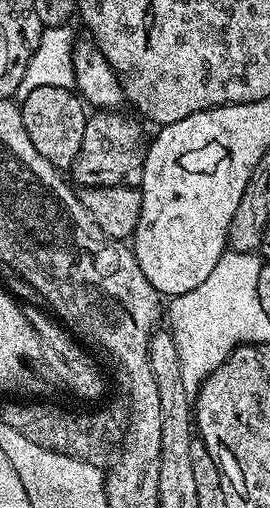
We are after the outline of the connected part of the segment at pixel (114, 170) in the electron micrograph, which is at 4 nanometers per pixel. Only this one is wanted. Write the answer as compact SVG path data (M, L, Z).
M98 109L93 112L87 118L86 121L86 128L84 129L84 141L82 142L82 149L78 154L78 159L74 162L72 168L72 174L75 175L76 178L82 182L81 186L83 188L88 187L132 187L137 188L139 184L142 182L142 166L144 165L144 161L146 160L146 148L148 146L147 140L144 138L142 140L142 131L140 128L137 127L136 124L133 123L130 119L125 119L124 116L118 115L122 113L115 113L113 110L110 109Z

